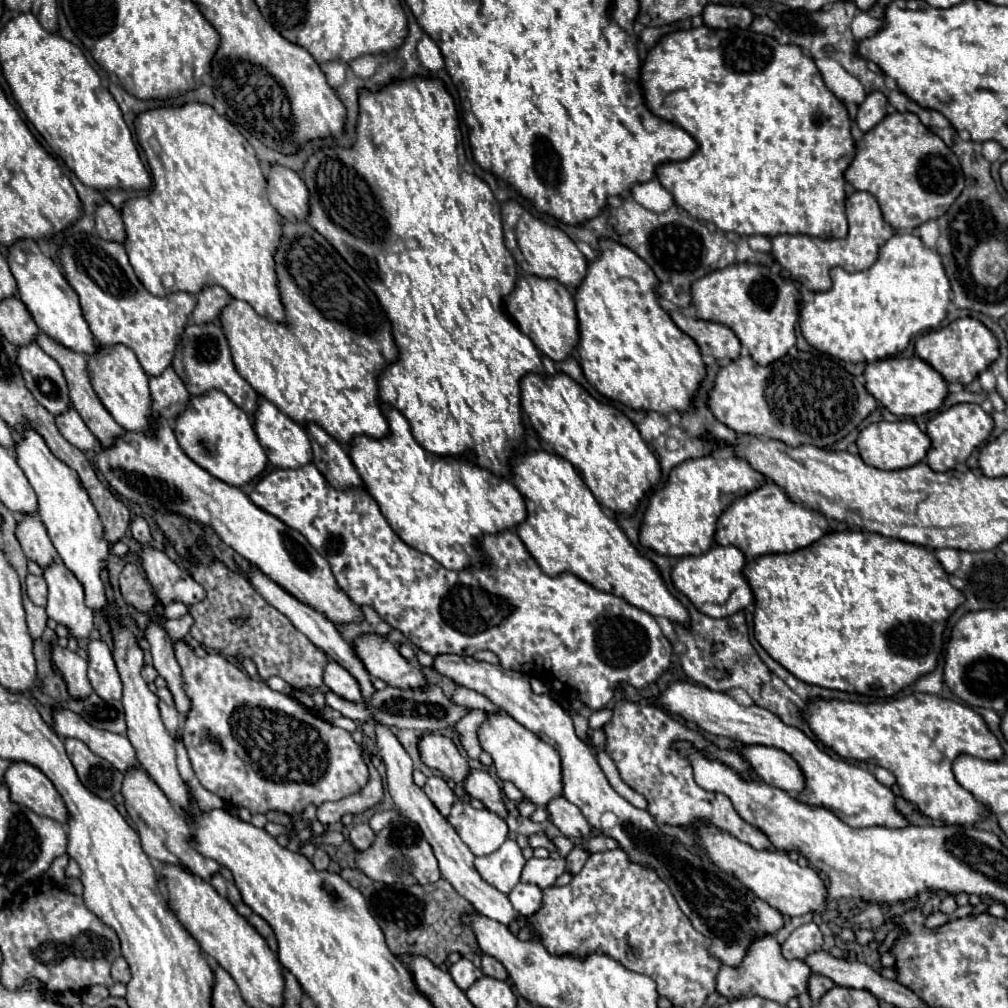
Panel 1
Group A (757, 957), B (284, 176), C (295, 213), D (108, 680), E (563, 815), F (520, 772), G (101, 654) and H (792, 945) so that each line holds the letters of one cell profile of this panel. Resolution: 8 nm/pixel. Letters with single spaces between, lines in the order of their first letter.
A
B C
D G
E
F
H

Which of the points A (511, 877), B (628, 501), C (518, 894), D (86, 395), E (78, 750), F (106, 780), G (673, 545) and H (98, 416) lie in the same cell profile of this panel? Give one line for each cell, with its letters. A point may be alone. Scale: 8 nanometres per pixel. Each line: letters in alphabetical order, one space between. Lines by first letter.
A
B
C
D H
E F
G

